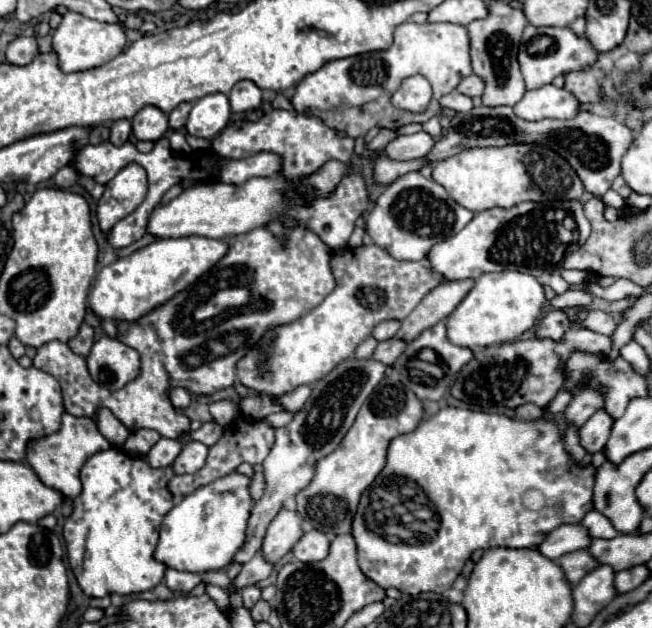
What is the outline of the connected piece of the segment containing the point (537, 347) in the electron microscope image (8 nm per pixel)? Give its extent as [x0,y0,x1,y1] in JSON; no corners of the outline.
[451,329,611,409]

